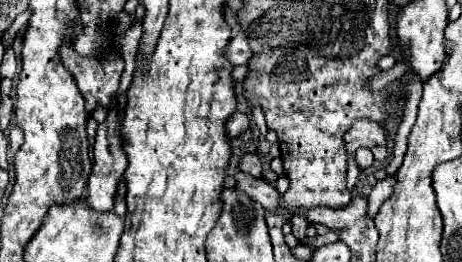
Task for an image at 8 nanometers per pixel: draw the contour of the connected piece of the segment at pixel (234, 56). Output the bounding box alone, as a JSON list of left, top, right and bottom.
[225,31,251,65]

